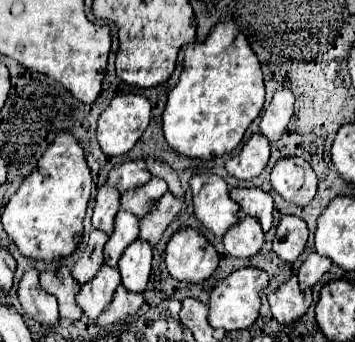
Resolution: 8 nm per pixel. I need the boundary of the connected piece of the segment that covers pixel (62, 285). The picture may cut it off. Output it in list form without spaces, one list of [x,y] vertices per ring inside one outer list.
[[[68,269],[40,273],[40,285],[44,291],[58,299],[62,319],[78,321],[82,317],[82,309],[76,305],[76,293],[80,291],[80,285],[74,281]]]

